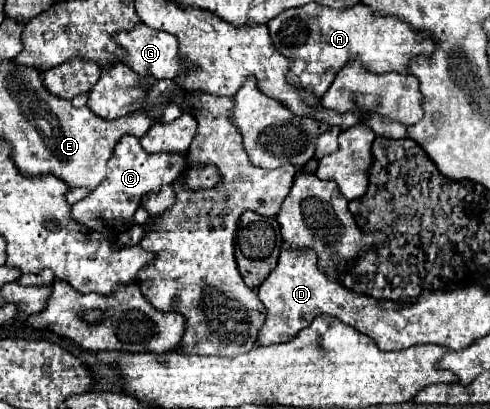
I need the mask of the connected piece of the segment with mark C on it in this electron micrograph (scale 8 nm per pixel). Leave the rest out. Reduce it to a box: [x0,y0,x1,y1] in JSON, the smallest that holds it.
[71,134,185,240]

